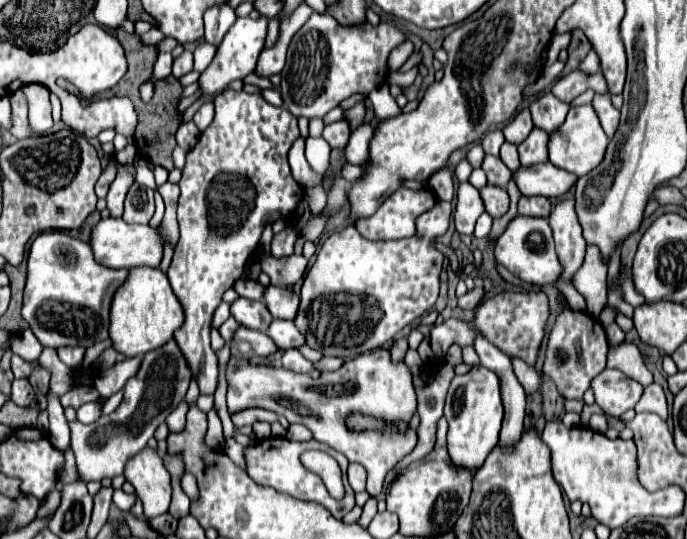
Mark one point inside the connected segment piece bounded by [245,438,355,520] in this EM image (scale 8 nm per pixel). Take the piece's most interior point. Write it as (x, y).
(276, 462)

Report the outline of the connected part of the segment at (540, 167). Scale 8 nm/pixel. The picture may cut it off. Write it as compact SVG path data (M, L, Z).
M549 162L519 168L515 174L517 186L523 196L547 196L547 198L561 198L577 184L577 176L569 174Z

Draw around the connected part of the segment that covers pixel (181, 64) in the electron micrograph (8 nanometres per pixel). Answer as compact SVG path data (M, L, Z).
M185 50L175 62L173 62L173 76L181 78L185 74L189 74L193 70L193 54L189 50Z

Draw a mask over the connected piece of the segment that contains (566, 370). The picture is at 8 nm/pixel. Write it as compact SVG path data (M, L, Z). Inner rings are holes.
M565 310L557 316L555 326L549 334L543 372L555 380L559 392L565 398L583 398L583 392L589 388L591 380L605 368L607 352L609 342L603 334L603 326L587 312Z

